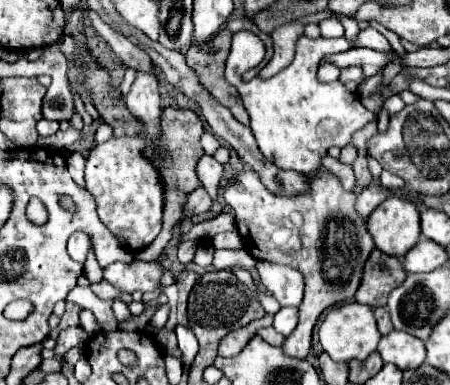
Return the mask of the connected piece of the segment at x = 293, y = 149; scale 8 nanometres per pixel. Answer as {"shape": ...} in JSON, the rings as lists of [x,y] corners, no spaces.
{"shape":[[[371,27],[359,31],[353,41],[347,37],[309,39],[301,35],[295,45],[295,59],[289,67],[283,69],[281,75],[269,79],[253,77],[251,81],[237,83],[237,91],[251,117],[251,129],[261,153],[281,169],[293,169],[303,175],[319,171],[321,157],[331,145],[345,147],[355,131],[377,119],[375,113],[361,105],[357,95],[353,101],[353,93],[349,93],[341,81],[321,83],[317,79],[317,67],[325,55],[349,51],[351,47],[371,47],[375,51],[391,49],[389,41]]]}

